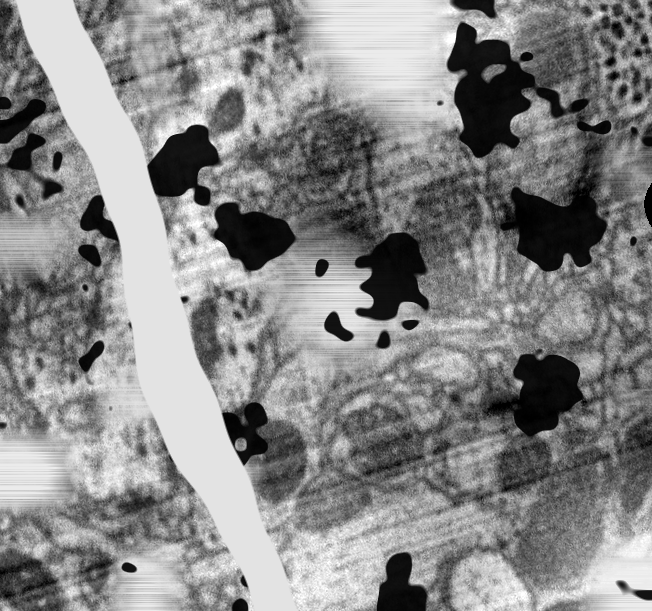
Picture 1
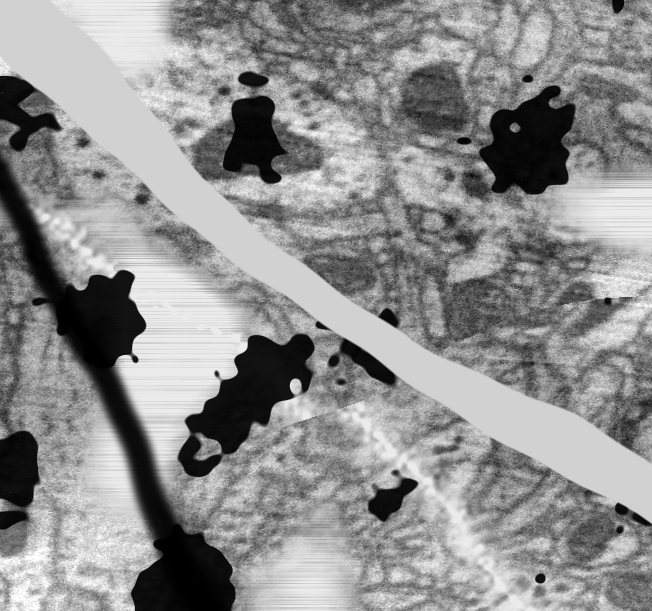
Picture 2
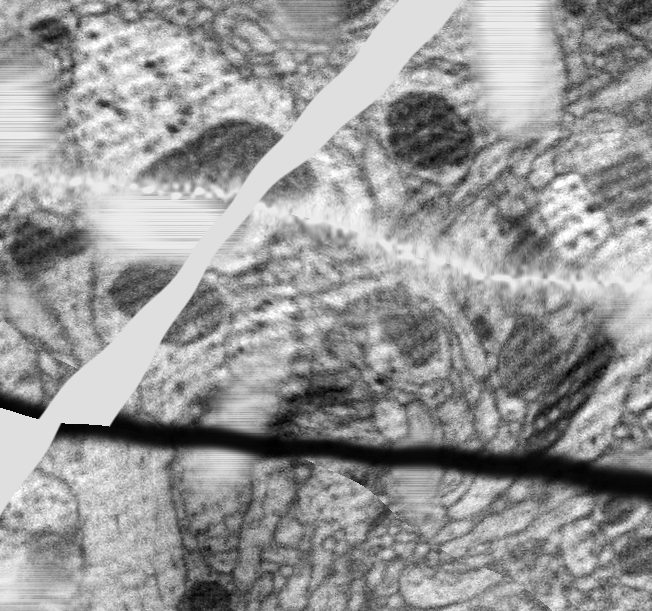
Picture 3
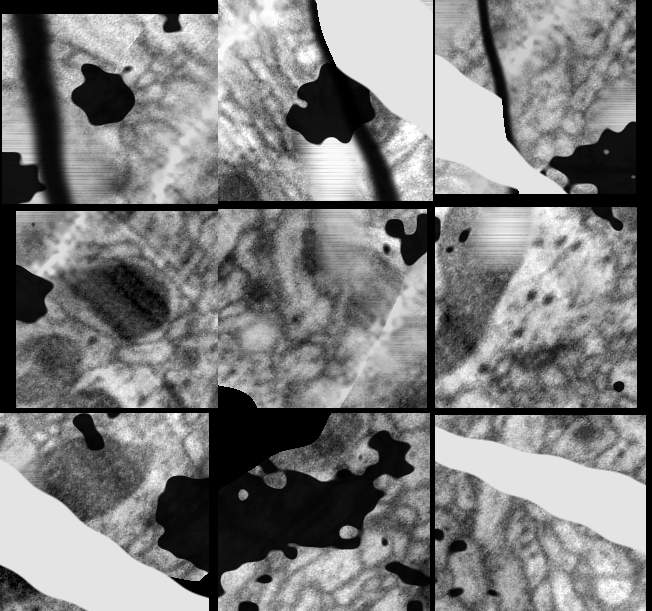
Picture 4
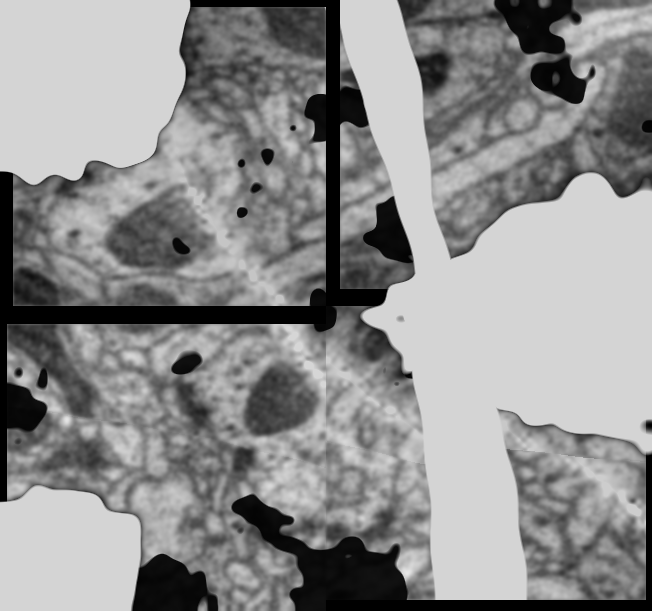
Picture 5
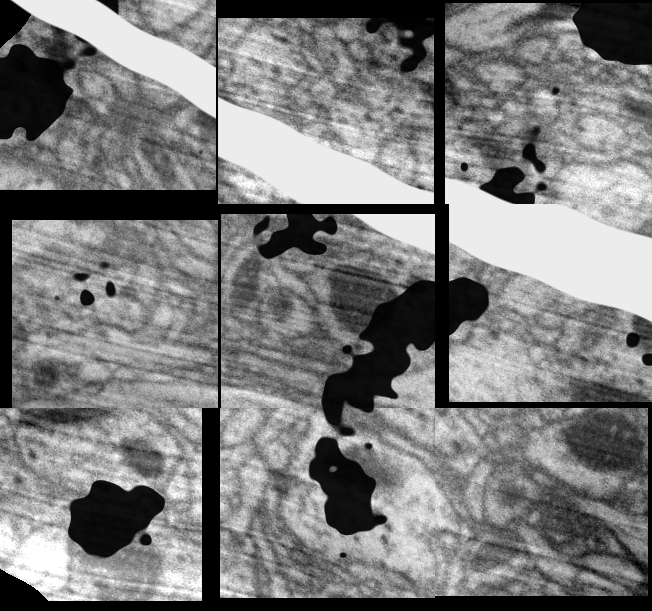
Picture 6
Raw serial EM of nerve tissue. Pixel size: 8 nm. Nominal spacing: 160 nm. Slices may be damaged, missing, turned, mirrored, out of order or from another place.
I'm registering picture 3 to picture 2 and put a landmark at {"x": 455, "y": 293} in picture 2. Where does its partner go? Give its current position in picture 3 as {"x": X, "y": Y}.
{"x": 500, "y": 344}

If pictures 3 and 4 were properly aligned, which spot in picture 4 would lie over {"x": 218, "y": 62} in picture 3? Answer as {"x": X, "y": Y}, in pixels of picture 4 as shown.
{"x": 525, "y": 387}

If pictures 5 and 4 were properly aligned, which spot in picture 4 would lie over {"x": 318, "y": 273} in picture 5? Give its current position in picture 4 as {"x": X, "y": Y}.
{"x": 540, "y": 87}

